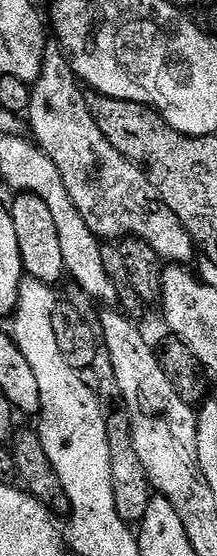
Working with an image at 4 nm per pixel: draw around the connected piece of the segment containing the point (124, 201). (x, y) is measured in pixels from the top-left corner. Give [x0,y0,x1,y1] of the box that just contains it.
[27,41,195,266]

